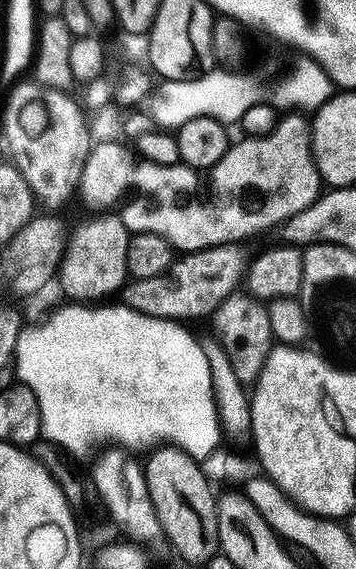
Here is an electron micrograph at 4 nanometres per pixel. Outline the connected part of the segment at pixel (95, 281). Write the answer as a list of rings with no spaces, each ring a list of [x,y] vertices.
[[[99,214],[96,220],[89,220],[76,230],[75,234],[66,241],[63,262],[59,265],[57,284],[63,287],[66,299],[71,302],[103,302],[106,296],[122,293],[129,280],[127,263],[129,262],[129,242],[132,233],[128,225],[115,214]]]

